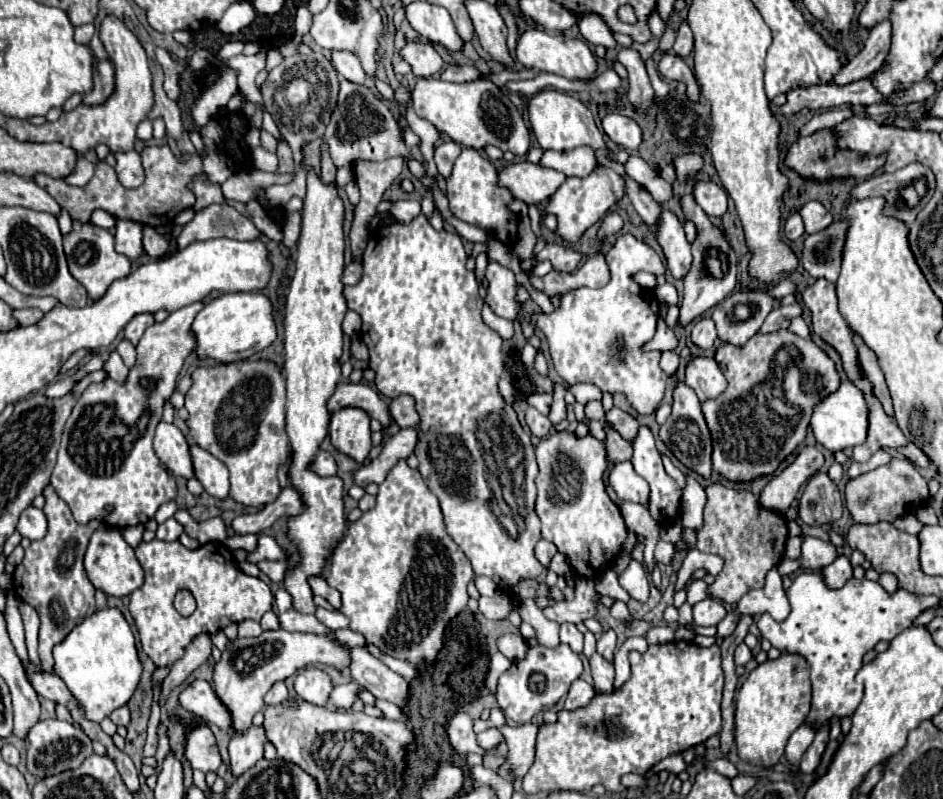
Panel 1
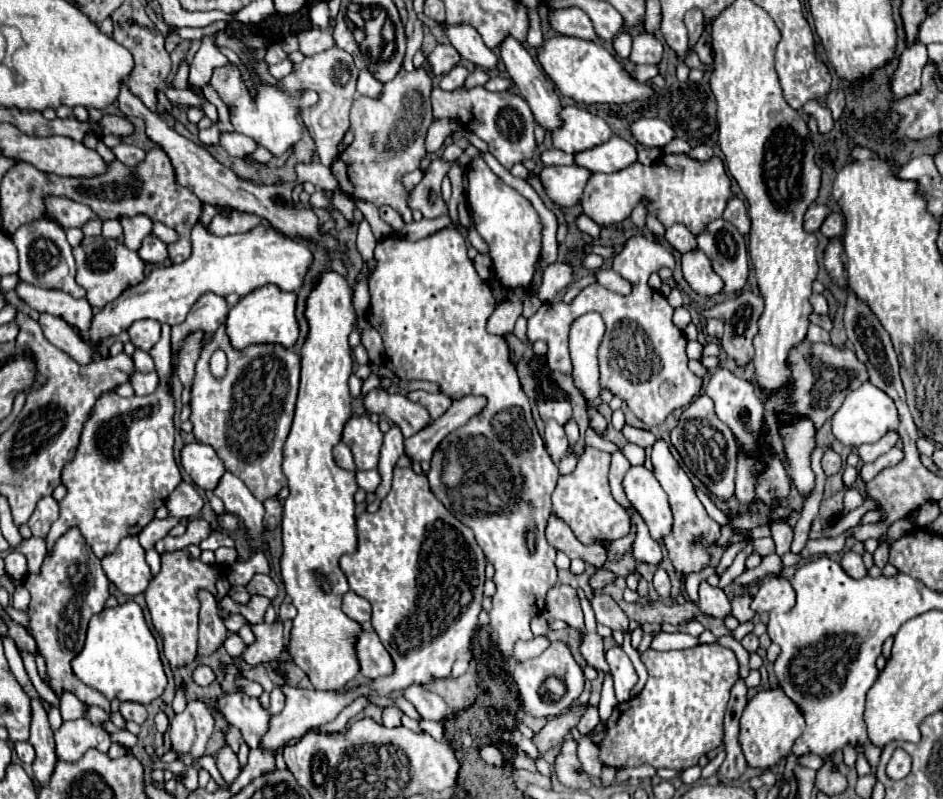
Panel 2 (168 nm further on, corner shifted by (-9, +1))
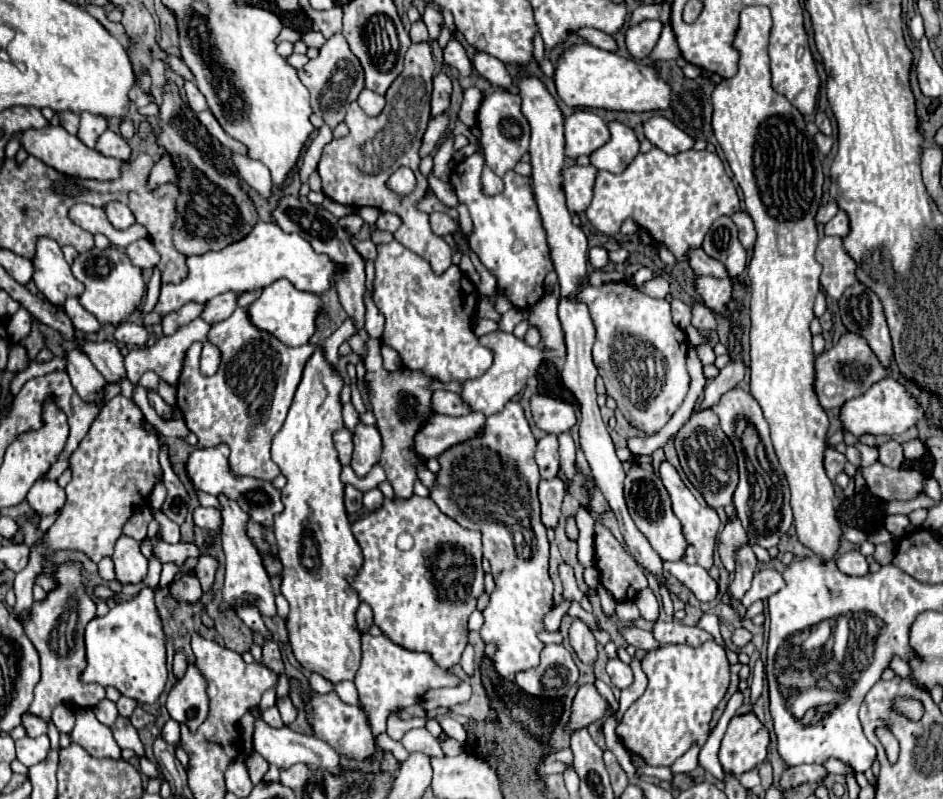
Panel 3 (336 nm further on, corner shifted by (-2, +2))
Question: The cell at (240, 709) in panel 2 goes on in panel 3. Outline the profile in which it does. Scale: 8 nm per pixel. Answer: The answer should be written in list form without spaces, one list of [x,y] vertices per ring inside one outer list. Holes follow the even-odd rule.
[[[252,706],[248,710],[252,716],[254,716],[254,736],[252,736],[252,746],[254,750],[264,756],[270,764],[276,764],[278,768],[288,768],[296,762],[304,762],[308,764],[310,768],[328,768],[330,772],[338,772],[340,768],[340,762],[338,762],[338,754],[320,738],[316,736],[304,736],[304,734],[298,734],[294,730],[290,730],[288,726],[282,726],[282,728],[274,728],[270,724],[266,724],[262,720],[262,712],[260,712],[260,706]]]

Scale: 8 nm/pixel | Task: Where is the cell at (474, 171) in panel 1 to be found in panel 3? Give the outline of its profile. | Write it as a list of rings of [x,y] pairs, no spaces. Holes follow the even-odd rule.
[[[472,154],[454,168],[454,180],[458,186],[456,196],[468,206],[474,222],[474,232],[468,240],[470,248],[492,272],[502,296],[506,296],[516,308],[532,308],[544,294],[542,284],[544,276],[552,270],[552,260],[530,180],[510,170],[504,176],[504,190],[498,196],[488,196],[484,194],[480,182],[482,164],[484,158],[480,154]]]

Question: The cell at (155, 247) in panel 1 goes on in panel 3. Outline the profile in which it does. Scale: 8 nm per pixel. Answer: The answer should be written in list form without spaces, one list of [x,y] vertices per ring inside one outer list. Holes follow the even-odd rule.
[[[148,238],[132,242],[132,244],[126,248],[126,254],[128,254],[130,262],[132,262],[134,266],[138,266],[138,268],[154,268],[154,266],[158,264],[158,260],[160,260],[154,244],[152,244]]]

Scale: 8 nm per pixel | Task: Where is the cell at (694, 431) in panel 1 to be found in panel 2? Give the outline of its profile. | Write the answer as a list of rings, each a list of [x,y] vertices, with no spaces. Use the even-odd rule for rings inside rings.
[[[699,395],[693,403],[683,409],[677,427],[671,431],[671,443],[679,451],[687,469],[719,499],[727,501],[735,489],[735,465],[737,465],[737,443],[731,429],[715,415],[713,401],[707,395]]]

